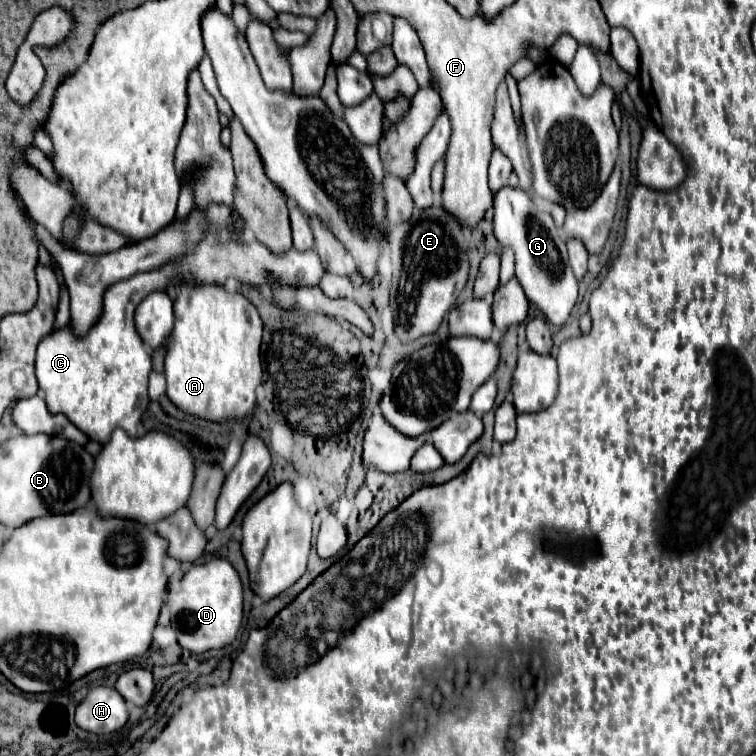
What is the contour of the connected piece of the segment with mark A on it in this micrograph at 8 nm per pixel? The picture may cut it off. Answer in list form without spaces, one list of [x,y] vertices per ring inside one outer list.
[[[209,284],[205,288],[185,288],[179,286],[179,296],[175,300],[175,328],[171,334],[171,342],[167,344],[165,356],[165,378],[167,378],[167,396],[169,400],[183,412],[211,420],[245,420],[251,416],[257,404],[255,390],[261,384],[263,366],[259,356],[263,322],[255,310],[255,306],[243,294],[229,294],[225,288]]]

